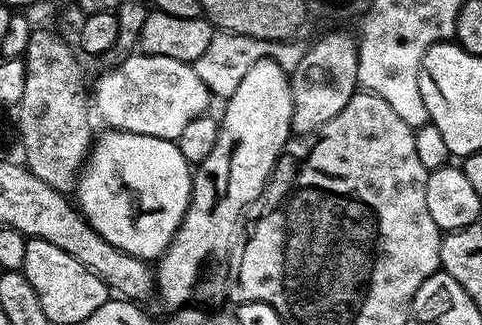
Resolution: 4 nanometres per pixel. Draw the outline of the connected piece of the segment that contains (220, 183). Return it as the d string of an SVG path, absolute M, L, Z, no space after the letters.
M266 57L257 63L253 63L249 67L249 71L245 71L245 79L241 79L241 83L237 87L237 91L233 91L231 97L226 98L223 109L223 117L221 116L221 128L217 135L217 144L213 147L213 151L209 151L209 155L205 155L203 162L194 170L191 178L191 198L189 199L189 207L185 211L185 215L181 219L181 223L177 227L177 231L173 235L173 239L169 243L169 247L159 258L153 269L153 285L157 290L157 297L164 301L171 309L183 309L186 305L215 305L220 300L224 300L227 292L227 256L231 253L233 244L233 234L236 232L235 224L240 224L243 212L247 210L248 205L252 205L263 193L263 189L267 186L267 181L271 177L271 173L275 170L275 162L283 154L287 148L288 141L292 140L291 120L293 119L293 91L291 90L291 78L288 70L281 68L274 59Z

